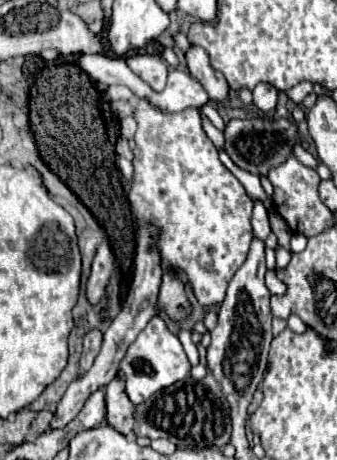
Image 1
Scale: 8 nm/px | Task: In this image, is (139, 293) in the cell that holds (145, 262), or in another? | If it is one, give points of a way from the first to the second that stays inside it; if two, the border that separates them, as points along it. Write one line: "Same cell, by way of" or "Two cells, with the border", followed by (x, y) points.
Same cell, by way of (147, 277)

